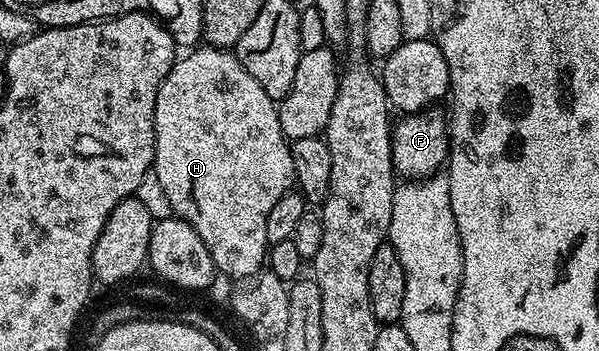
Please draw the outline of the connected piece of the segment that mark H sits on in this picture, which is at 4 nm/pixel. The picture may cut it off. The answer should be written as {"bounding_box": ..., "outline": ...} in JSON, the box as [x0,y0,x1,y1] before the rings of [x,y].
{"bounding_box":[153,46,295,282],"outline":[[[199,46],[176,59],[175,65],[171,67],[171,73],[167,75],[165,82],[161,82],[157,94],[153,171],[157,174],[157,182],[161,182],[161,187],[164,188],[166,196],[169,197],[172,213],[178,216],[179,219],[193,225],[201,238],[201,242],[205,242],[216,269],[221,270],[222,275],[224,272],[225,275],[239,280],[235,282],[243,282],[248,278],[259,275],[269,251],[267,235],[265,234],[265,222],[261,214],[273,210],[273,206],[277,206],[277,202],[281,202],[281,198],[285,193],[292,191],[295,184],[295,163],[291,157],[291,145],[281,130],[276,101],[271,100],[269,94],[265,94],[265,90],[261,90],[261,86],[257,83],[257,78],[253,78],[253,74],[249,74],[244,70],[241,62],[235,57],[234,51],[212,46]]]}

